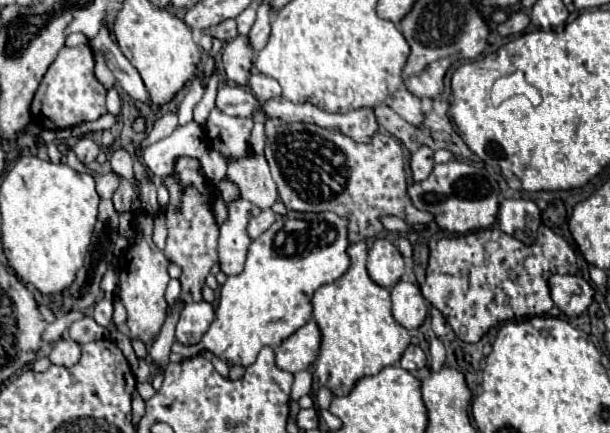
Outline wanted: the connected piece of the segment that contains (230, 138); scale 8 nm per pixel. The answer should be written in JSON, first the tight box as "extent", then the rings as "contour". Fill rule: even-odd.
{"extent":[206,109,252,161],"contour":[[[214,109],[208,117],[206,127],[218,127],[218,139],[224,143],[224,151],[220,151],[226,161],[230,159],[242,159],[250,153],[248,147],[248,139],[250,139],[250,131],[252,131],[252,119],[240,119],[240,117],[228,117],[224,113],[220,113],[218,109]]]}

